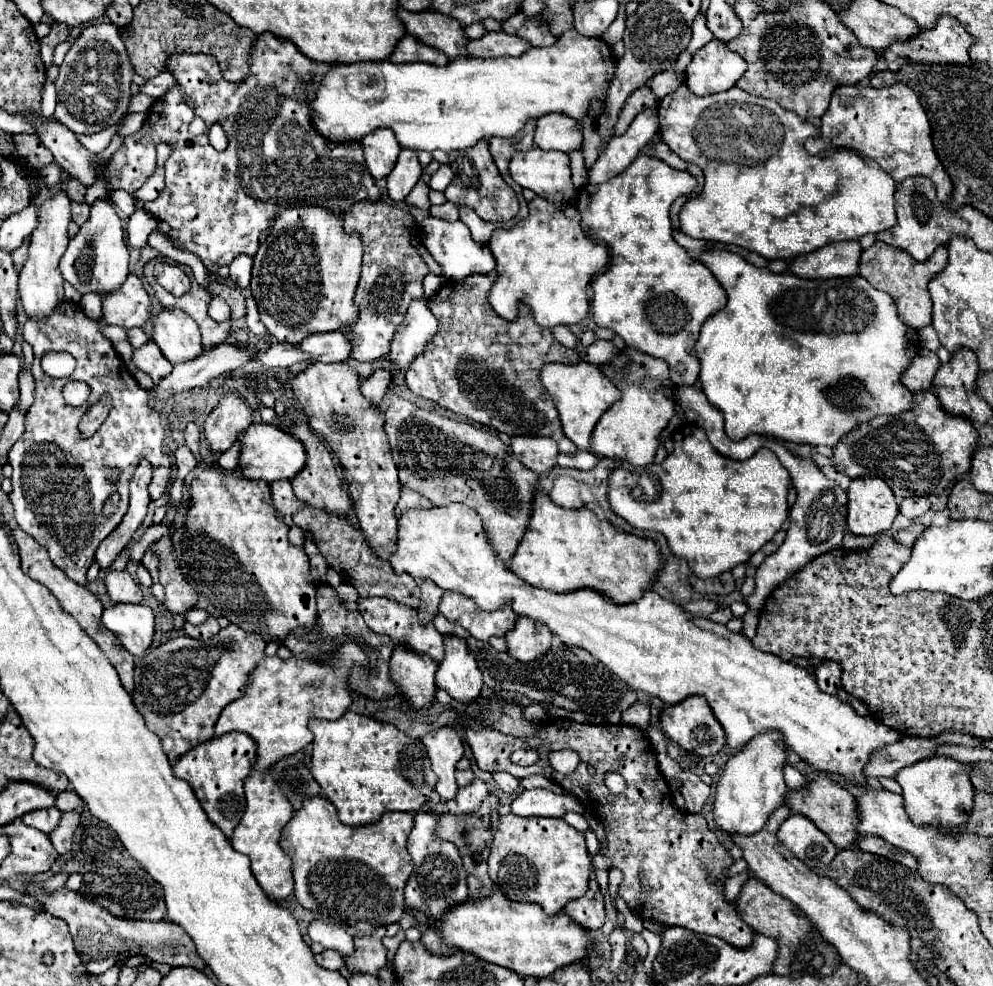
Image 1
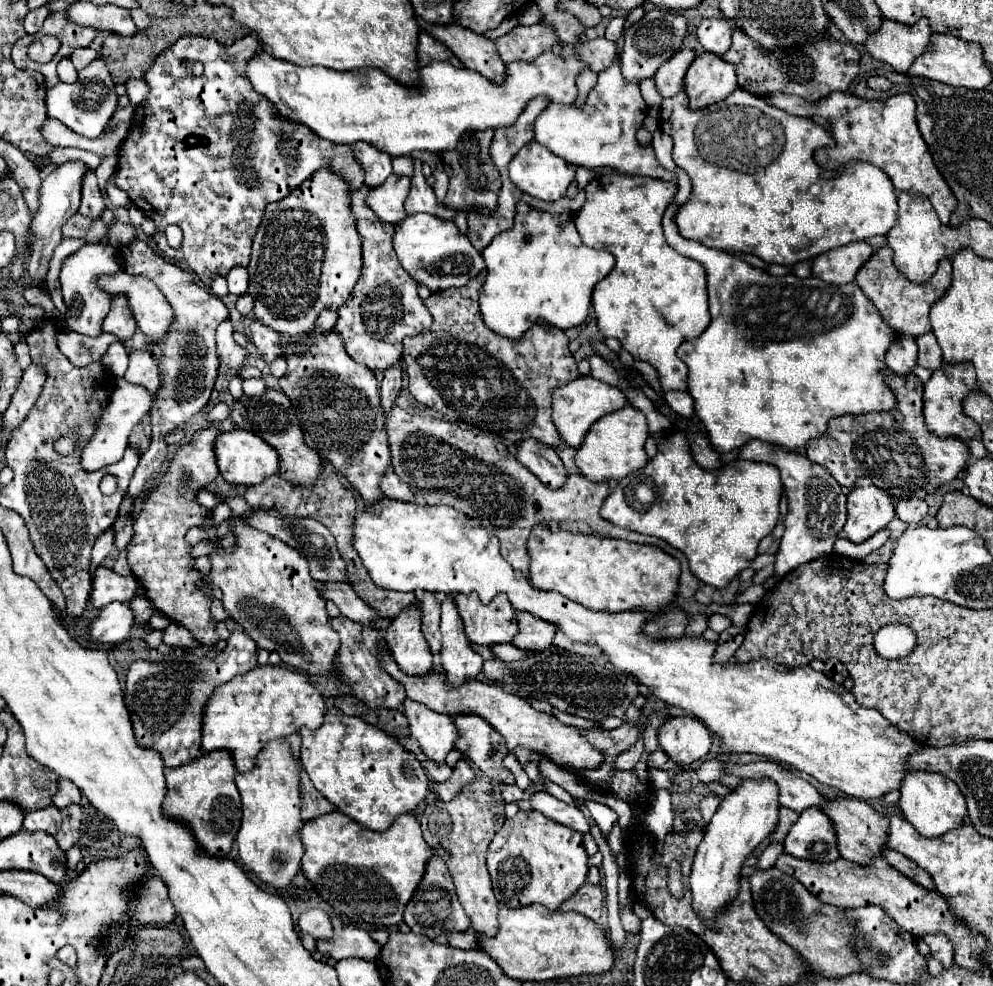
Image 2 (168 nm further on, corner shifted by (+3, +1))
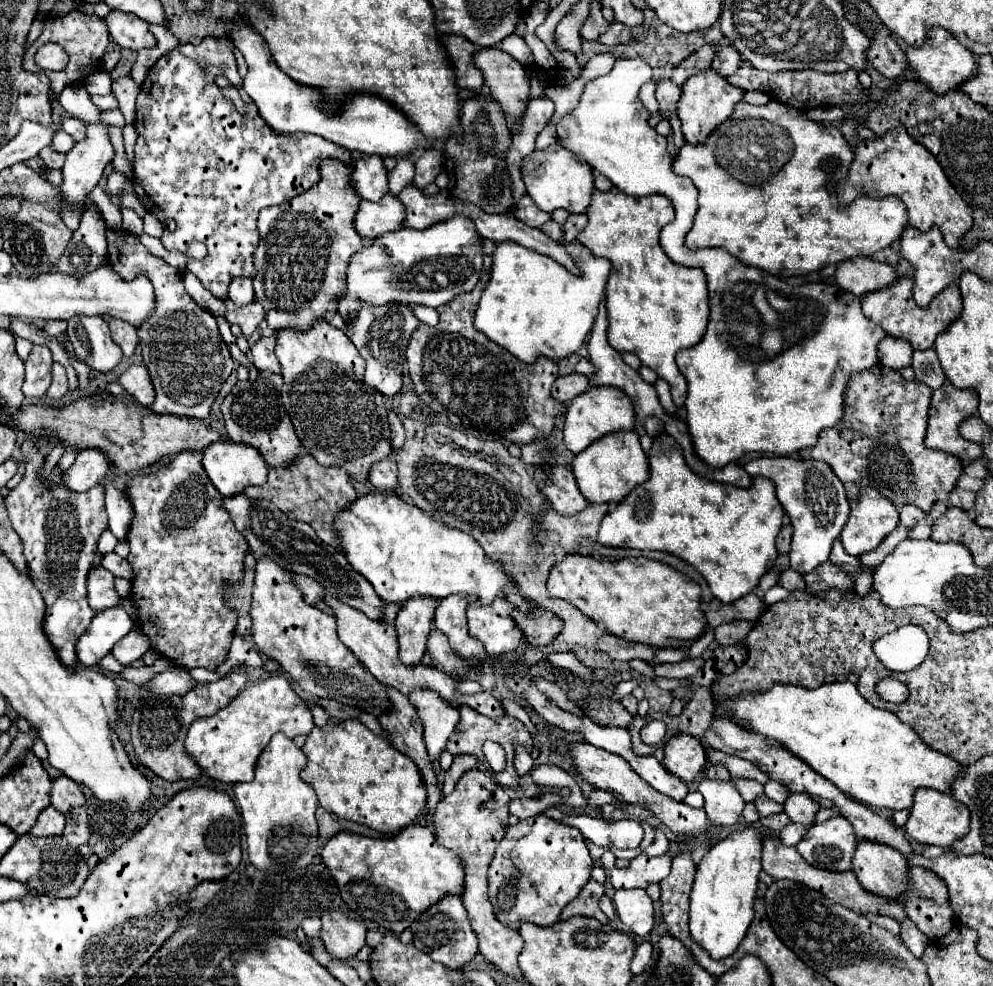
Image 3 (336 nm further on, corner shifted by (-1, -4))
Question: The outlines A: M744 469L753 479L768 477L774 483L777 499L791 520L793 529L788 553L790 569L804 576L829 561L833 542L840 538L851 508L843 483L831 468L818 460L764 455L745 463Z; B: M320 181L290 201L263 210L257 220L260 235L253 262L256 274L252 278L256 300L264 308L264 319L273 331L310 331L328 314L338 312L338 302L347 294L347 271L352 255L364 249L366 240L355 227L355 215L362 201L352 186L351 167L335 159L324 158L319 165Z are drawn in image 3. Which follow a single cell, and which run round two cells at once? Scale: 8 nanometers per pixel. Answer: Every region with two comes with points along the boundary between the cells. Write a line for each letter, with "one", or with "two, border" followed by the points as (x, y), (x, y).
A: one
B: one

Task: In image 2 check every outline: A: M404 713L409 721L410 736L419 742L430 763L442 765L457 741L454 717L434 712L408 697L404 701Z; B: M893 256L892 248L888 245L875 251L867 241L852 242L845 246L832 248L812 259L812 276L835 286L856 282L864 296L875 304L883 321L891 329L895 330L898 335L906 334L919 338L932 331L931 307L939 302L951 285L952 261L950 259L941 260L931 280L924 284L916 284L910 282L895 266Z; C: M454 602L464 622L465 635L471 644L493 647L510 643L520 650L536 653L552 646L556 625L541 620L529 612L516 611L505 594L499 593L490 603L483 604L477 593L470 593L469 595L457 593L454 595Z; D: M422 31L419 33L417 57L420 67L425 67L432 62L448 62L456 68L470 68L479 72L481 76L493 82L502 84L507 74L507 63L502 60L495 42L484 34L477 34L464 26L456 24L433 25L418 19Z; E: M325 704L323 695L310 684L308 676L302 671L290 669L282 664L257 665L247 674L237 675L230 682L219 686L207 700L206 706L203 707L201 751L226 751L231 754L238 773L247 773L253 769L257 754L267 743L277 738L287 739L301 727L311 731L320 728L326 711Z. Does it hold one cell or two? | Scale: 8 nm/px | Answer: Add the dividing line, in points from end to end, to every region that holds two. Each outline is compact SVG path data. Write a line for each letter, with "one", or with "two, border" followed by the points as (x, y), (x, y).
A: one
B: two, border (875, 251), (856, 272), (854, 281)
C: two, border (516, 611), (517, 632), (509, 642)
D: two, border (422, 31), (425, 30), (433, 37), (439, 39), (464, 66)
E: one

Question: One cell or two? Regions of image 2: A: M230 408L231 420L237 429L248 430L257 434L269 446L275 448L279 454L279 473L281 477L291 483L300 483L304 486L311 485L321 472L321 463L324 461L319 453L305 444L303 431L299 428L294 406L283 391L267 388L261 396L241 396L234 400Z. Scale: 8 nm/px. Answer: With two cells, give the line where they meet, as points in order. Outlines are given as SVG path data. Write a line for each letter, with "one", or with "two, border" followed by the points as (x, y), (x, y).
A: one

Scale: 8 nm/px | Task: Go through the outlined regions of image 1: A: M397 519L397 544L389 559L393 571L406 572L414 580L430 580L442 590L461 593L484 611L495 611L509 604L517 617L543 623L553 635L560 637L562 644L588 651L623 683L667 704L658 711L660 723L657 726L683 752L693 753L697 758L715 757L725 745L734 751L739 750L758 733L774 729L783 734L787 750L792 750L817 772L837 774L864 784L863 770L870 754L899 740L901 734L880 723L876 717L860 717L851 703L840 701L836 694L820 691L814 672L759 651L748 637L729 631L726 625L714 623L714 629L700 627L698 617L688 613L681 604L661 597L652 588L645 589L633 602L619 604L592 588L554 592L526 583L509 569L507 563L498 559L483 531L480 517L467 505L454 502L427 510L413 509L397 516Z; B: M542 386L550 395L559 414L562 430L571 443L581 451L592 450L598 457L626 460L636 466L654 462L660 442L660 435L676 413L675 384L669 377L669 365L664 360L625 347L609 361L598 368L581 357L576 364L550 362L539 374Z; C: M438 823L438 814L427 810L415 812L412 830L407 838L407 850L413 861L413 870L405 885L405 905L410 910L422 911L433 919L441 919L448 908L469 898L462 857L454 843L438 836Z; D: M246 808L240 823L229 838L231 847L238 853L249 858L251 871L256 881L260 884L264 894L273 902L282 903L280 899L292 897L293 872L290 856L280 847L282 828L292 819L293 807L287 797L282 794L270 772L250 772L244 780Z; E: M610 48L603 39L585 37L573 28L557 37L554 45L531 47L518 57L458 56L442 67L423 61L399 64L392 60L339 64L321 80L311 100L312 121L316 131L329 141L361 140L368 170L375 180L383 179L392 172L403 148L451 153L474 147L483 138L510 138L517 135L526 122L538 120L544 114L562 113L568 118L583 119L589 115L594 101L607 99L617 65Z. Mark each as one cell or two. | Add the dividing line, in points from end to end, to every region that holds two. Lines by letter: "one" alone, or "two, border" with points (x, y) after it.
A: two, border (667, 706), (680, 702), (690, 694), (700, 694), (722, 727), (727, 744)
B: two, border (600, 368), (619, 391), (620, 396), (599, 417), (593, 427), (591, 449)
C: one
D: one
E: two, border (361, 140), (372, 130), (380, 126), (386, 126), (403, 147)

